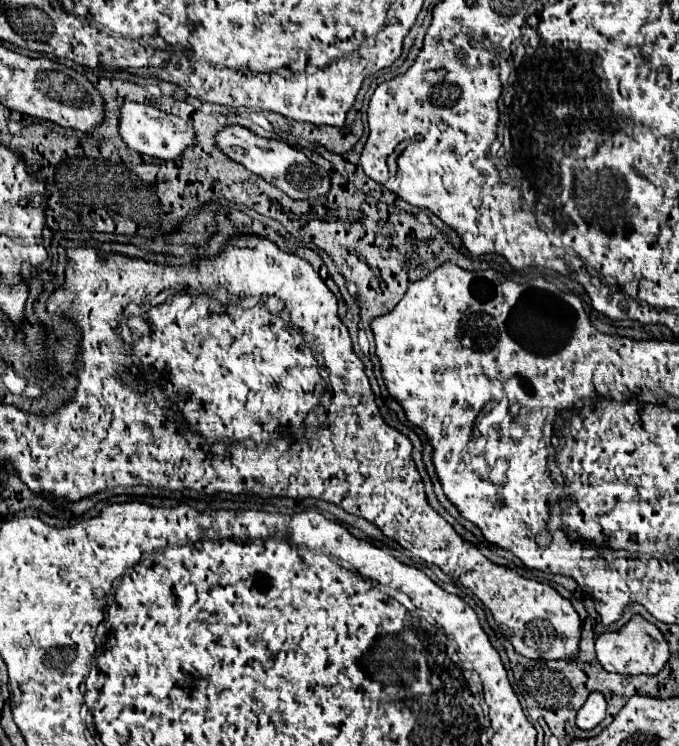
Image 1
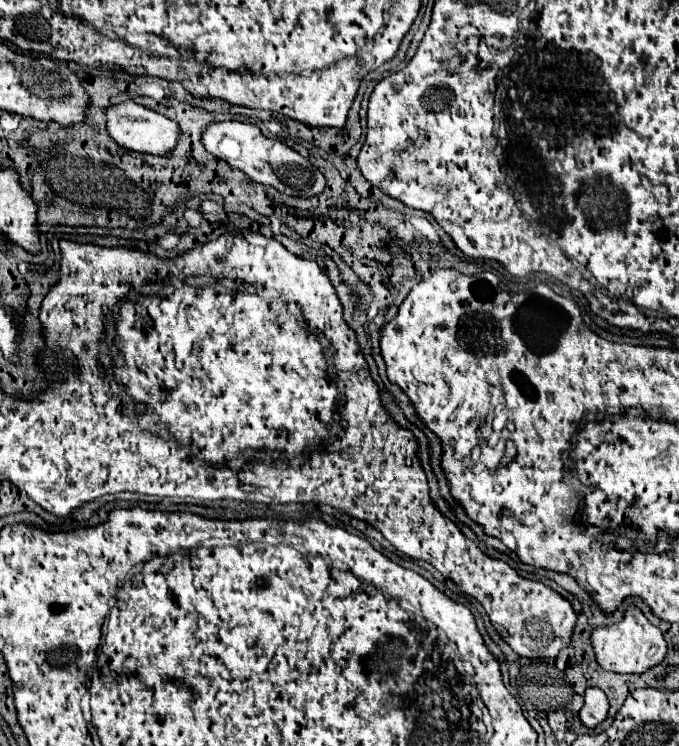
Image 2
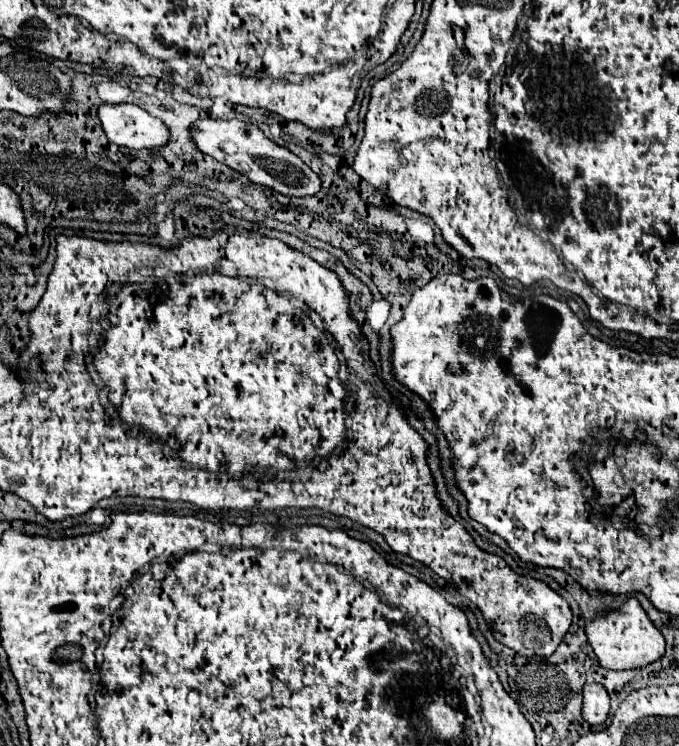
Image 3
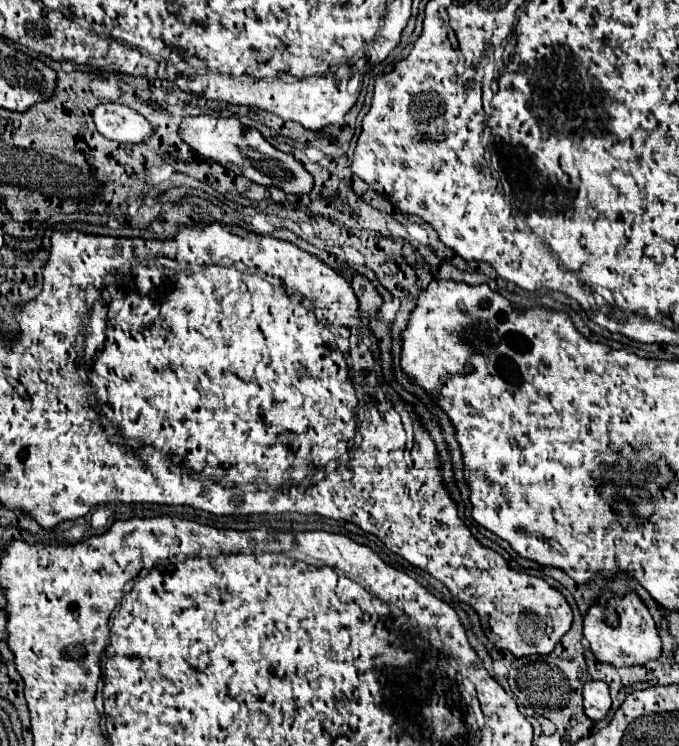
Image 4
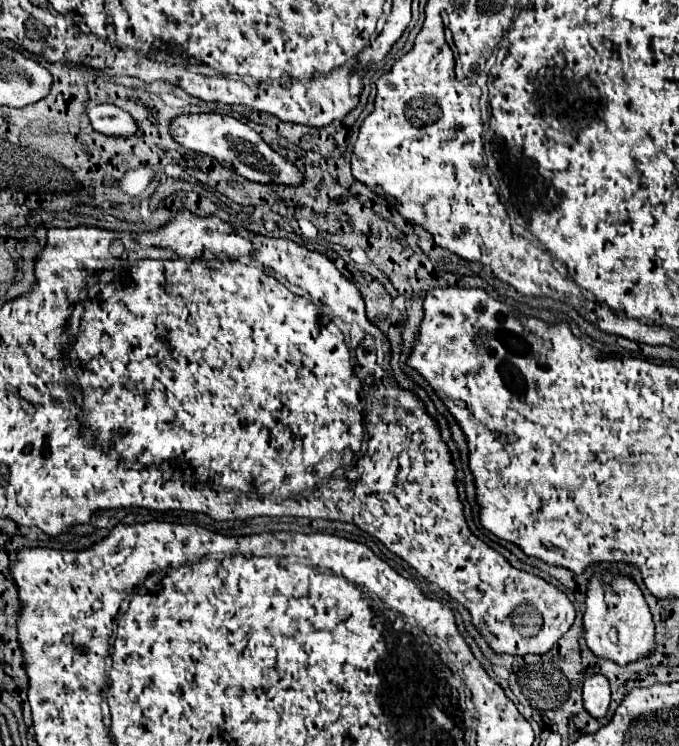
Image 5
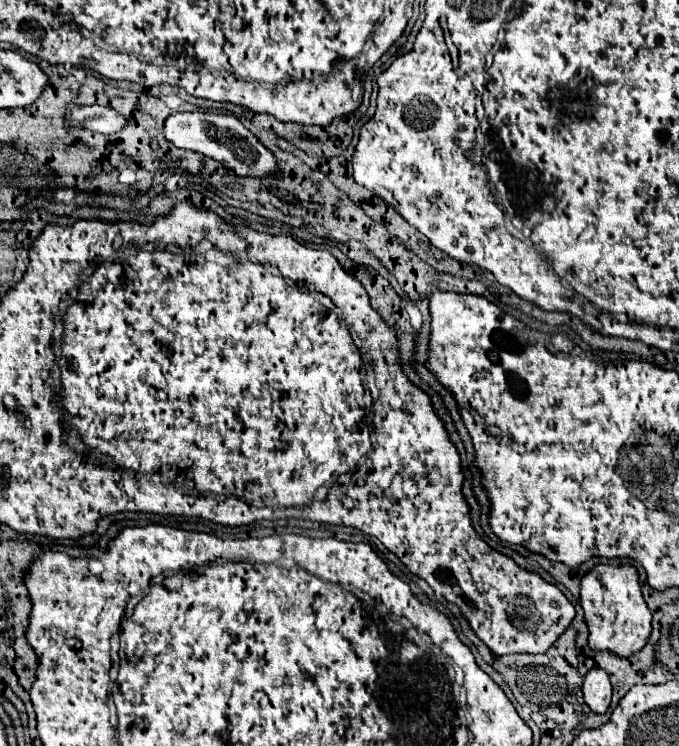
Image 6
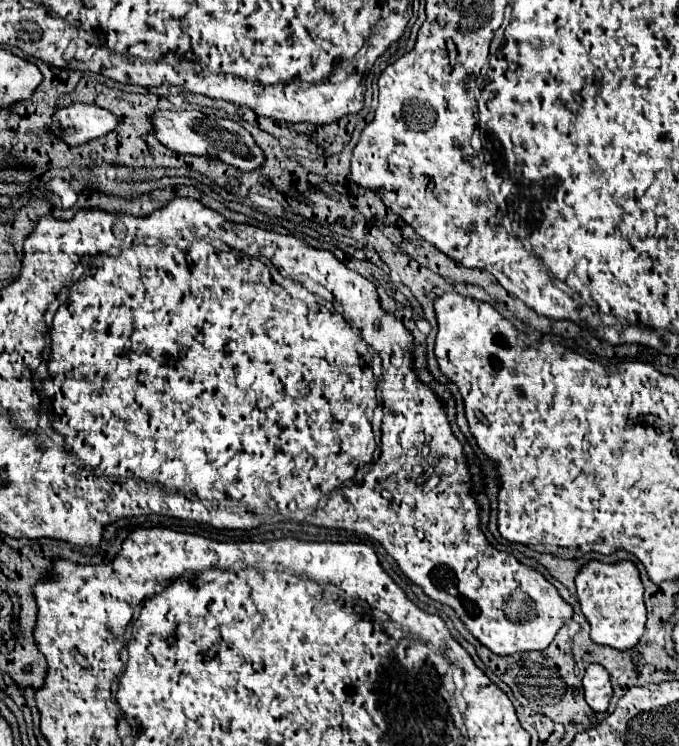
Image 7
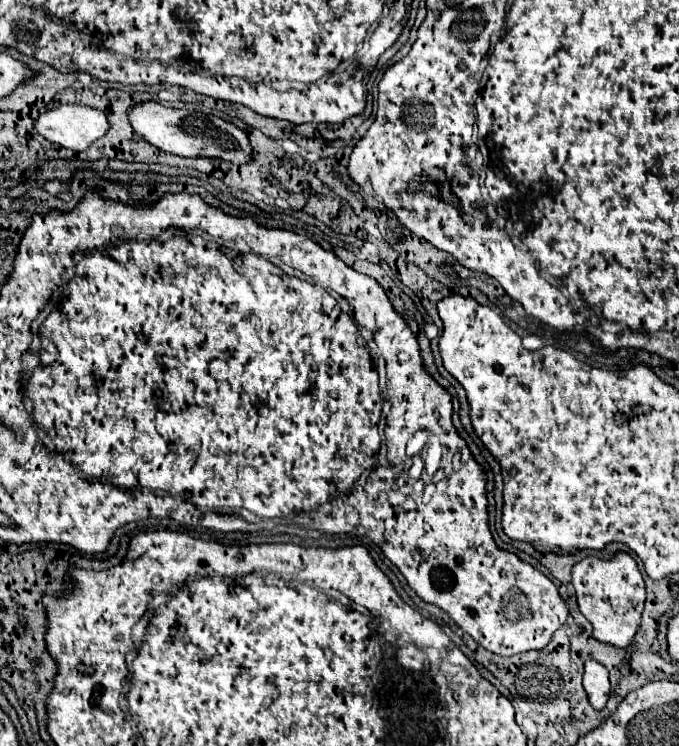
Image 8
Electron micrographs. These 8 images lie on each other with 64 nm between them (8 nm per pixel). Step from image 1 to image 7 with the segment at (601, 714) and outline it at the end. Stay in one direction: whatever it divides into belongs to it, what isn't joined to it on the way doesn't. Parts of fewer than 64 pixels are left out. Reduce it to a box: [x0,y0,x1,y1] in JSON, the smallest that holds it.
[584,664,612,712]

